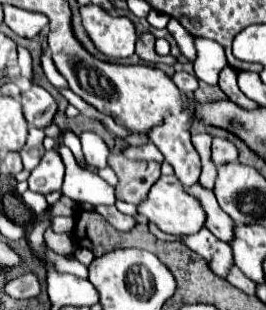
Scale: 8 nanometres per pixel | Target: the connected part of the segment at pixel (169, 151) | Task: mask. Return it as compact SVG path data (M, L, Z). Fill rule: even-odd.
M188 104L180 114L166 114L162 124L150 128L146 136L164 154L164 160L174 168L176 178L190 186L200 176L200 156L190 142L190 122L194 120L194 108Z

